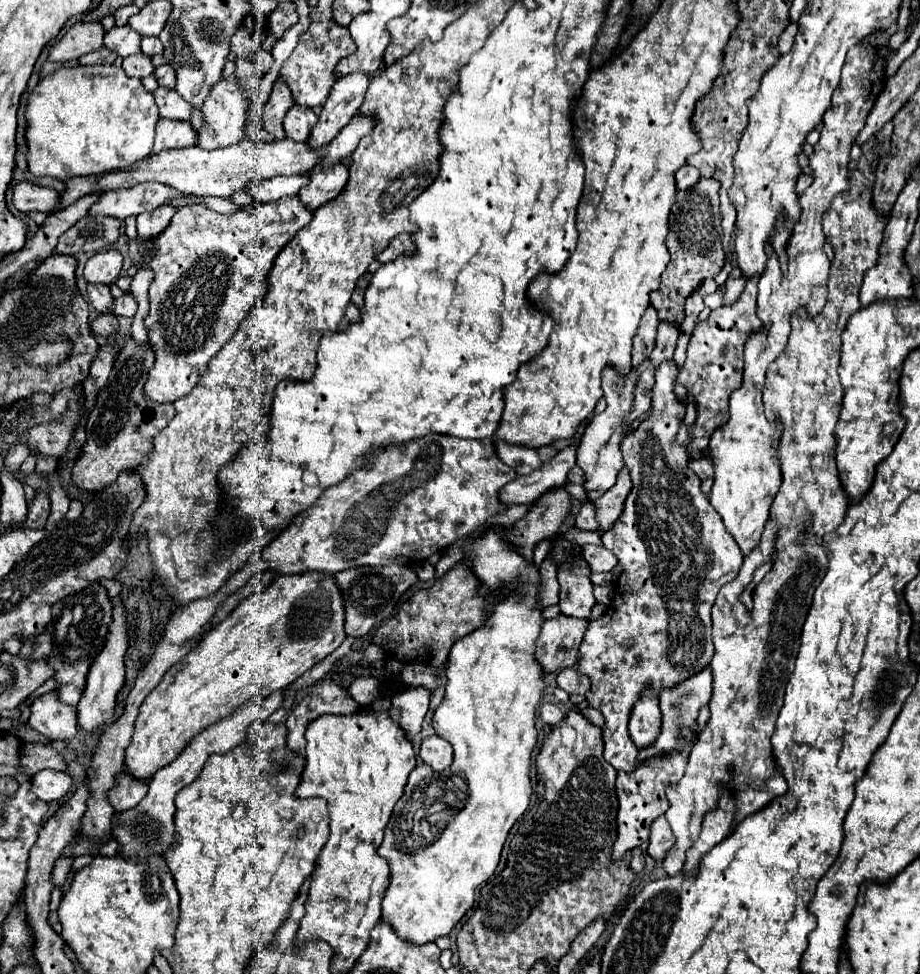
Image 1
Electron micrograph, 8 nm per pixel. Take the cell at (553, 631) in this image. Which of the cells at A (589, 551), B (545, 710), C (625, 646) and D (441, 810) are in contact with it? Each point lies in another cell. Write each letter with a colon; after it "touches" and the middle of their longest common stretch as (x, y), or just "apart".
A: apart
B: apart
C: touches (581, 642)
D: touches (535, 650)

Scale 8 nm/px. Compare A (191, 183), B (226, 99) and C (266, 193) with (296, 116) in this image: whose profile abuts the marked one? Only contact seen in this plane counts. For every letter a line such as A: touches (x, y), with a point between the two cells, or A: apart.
A: touches (296, 140)
B: apart
C: apart

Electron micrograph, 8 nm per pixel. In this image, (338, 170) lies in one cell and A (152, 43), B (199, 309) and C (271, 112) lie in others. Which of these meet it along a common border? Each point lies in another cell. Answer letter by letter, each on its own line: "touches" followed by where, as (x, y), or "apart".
A: apart
B: touches (304, 204)
C: apart

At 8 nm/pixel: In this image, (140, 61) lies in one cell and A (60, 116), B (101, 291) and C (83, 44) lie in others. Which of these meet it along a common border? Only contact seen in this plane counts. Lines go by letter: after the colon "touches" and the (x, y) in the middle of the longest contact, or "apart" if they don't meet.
A: touches (128, 75)
B: apart
C: apart

